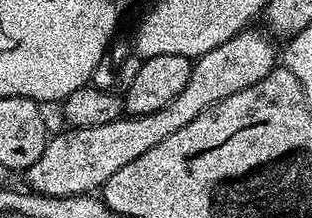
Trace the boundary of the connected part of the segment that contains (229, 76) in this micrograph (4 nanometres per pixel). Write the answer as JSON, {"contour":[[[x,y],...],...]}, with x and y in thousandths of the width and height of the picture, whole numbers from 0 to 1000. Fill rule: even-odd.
{"contour":[[[814,133],[750,156],[721,183],[721,202],[696,202],[683,239],[657,239],[622,271],[593,404],[554,440],[529,495],[503,495],[503,514],[487,523],[439,523],[378,541],[349,569],[311,569],[311,587],[215,587],[179,633],[176,619],[154,628],[144,697],[131,697],[131,716],[119,716],[80,789],[80,817],[99,849],[90,858],[147,908],[288,894],[330,858],[362,789],[401,771],[401,752],[439,734],[439,716],[478,697],[478,679],[516,661],[516,642],[554,624],[554,606],[593,587],[606,550],[631,550],[644,514],[683,495],[683,477],[721,459],[721,440],[747,440],[747,422],[772,422],[772,404],[798,404],[824,385],[824,367],[849,367],[849,349],[885,317],[888,211],[881,229],[885,197],[840,133]]]}

